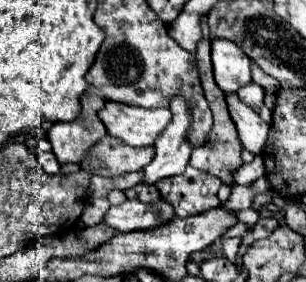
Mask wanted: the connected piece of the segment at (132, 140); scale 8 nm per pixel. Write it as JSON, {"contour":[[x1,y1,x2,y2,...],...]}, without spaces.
{"contour":[[106,101,98,117,108,129,108,135,122,139,132,147,154,145,158,135,172,121,172,113,168,107,144,109,116,101]]}

